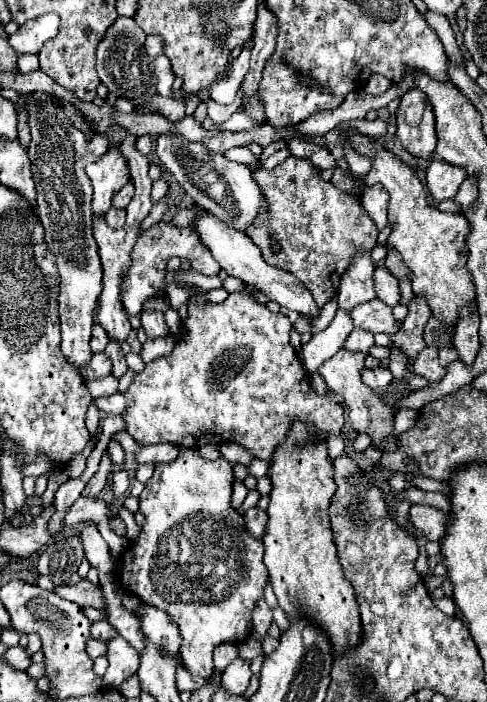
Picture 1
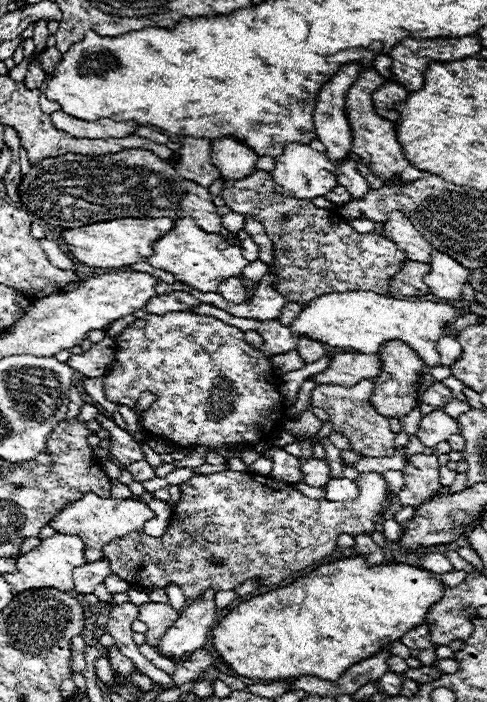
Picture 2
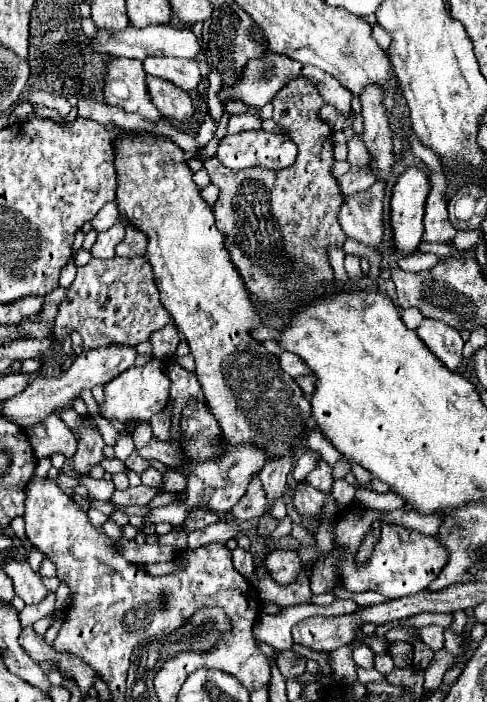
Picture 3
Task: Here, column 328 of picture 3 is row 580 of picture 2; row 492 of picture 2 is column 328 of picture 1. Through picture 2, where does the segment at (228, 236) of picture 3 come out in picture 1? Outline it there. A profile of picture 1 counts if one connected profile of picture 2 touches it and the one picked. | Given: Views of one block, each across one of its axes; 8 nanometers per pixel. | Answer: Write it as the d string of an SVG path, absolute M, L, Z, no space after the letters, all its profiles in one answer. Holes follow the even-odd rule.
M288 156L272 170L254 170L254 180L258 188L262 188L262 196L266 196L270 212L266 212L266 220L258 220L258 224L254 224L254 228L250 228L246 234L254 244L258 244L258 248L262 248L262 258L270 266L294 274L312 292L318 308L322 308L338 294L340 278L346 272L356 250L372 250L376 246L378 230L374 222L362 208L360 198L338 190L332 182L322 180L320 170L308 158ZM340 348L328 362L324 362L320 368L318 368L318 374L326 380L328 388L334 392L334 394L340 394L344 398L344 404L348 406L350 410L350 422L352 422L352 428L356 432L368 432L372 436L372 442L374 444L380 444L384 446L384 452L390 452L392 448L398 448L398 442L396 438L392 436L392 424L394 424L394 410L384 404L366 384L362 384L360 380L360 370L364 368L364 360L366 360L368 354L364 352L350 352L346 348Z

